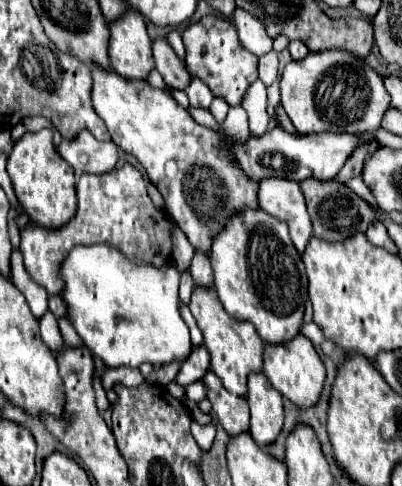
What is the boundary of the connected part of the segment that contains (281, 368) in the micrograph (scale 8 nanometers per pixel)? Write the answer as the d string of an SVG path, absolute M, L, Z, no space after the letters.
M298 334L292 342L284 342L282 346L266 344L266 348L264 348L264 374L270 380L270 384L286 400L294 402L298 408L314 406L320 400L322 388L324 388L324 378L326 378L326 370L324 370L324 364L320 360L316 348L302 334Z

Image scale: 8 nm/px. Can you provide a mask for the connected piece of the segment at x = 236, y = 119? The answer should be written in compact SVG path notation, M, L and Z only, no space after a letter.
M236 106L236 108L230 108L228 110L228 116L226 120L220 124L220 130L230 136L230 140L240 140L240 142L246 142L250 138L250 132L248 132L248 118L246 118L246 112L242 106Z

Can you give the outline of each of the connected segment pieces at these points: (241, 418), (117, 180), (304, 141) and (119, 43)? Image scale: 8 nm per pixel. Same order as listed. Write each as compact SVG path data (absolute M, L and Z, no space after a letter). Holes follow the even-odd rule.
M208 372L204 376L204 384L208 388L208 400L212 402L214 416L222 424L226 434L238 436L242 432L248 432L250 414L246 398L230 396L230 392L222 386L222 382L216 378L214 372Z
M124 164L108 174L82 174L78 180L78 214L76 218L60 228L46 230L40 226L28 226L20 232L20 252L24 254L24 264L30 276L46 288L48 294L60 294L64 288L64 280L60 276L60 266L68 252L78 244L96 244L108 242L122 250L136 264L152 264L156 268L168 266L172 256L172 216L156 208L146 194L146 182L142 174Z
M276 126L274 130L266 132L260 138L250 138L246 144L236 144L234 142L230 146L230 150L234 152L242 170L254 180L264 180L264 178L270 178L270 176L278 176L278 178L288 178L288 180L300 182L304 178L332 180L360 144L362 144L362 140L360 140L358 134L322 132L322 134L302 136L302 134L288 134L284 128ZM276 156L284 158L284 162L280 166L274 166Z
M132 12L124 18L118 18L110 24L110 64L116 74L120 74L126 80L146 80L148 74L154 70L154 58L152 58L152 42L146 32L146 22L140 18L140 14Z

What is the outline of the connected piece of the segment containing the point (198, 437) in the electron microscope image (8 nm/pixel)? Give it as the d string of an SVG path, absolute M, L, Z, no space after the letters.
M196 420L192 422L192 436L194 436L196 444L198 444L204 452L210 450L212 440L214 440L214 432L216 432L216 424L214 424L214 422L210 422L210 424L206 424L206 426L198 424Z

